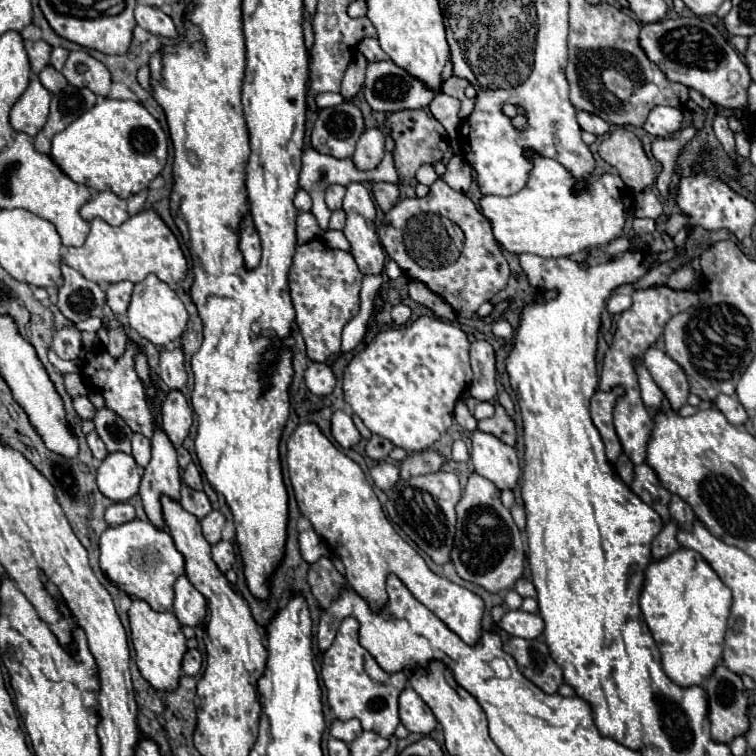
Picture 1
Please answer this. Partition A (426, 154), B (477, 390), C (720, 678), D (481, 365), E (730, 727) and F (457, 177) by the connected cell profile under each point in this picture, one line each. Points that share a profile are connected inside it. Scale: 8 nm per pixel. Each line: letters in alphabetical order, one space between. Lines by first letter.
A
B D
C E
F

